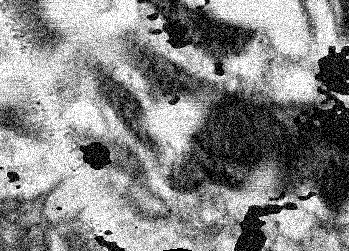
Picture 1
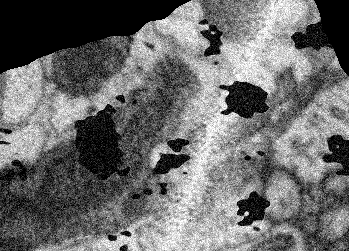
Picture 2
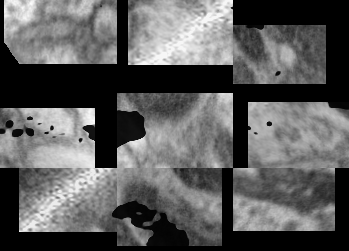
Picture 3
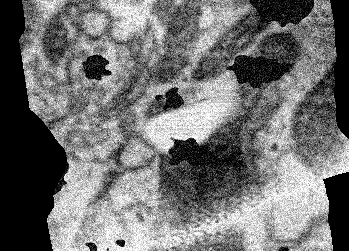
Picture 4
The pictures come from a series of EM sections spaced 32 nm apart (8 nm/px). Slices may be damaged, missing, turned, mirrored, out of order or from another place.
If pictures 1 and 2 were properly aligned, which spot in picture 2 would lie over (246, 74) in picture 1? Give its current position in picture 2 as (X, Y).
(65, 127)

